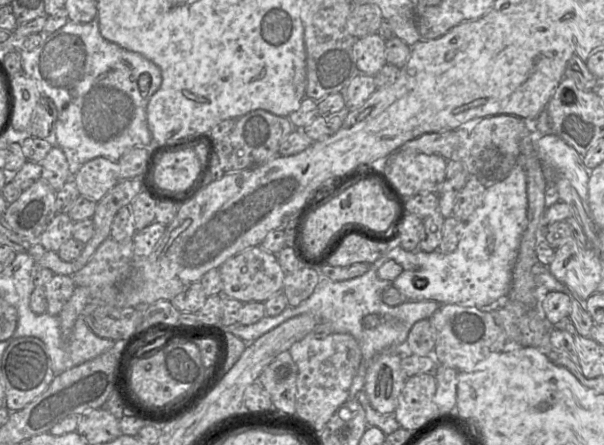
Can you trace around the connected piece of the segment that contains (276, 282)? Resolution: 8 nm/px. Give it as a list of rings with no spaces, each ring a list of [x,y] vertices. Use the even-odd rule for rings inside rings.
[[[260,246],[245,250],[225,261],[218,269],[222,280],[224,297],[242,303],[265,302],[282,291],[285,272],[278,263],[276,254],[269,253]]]

